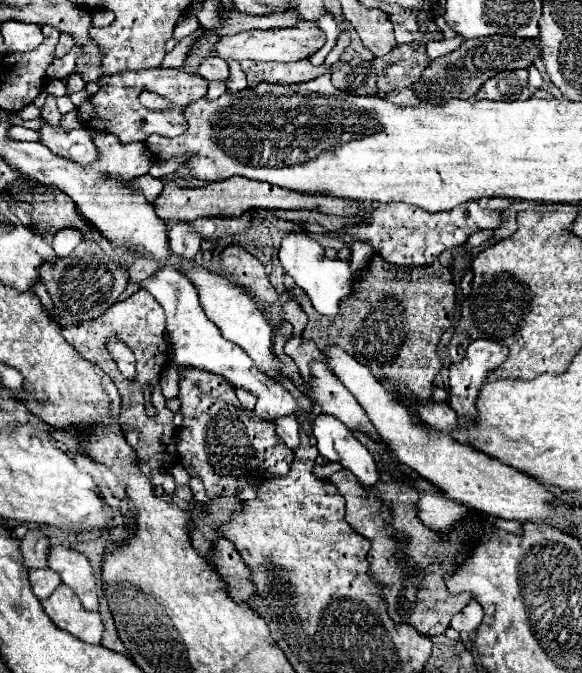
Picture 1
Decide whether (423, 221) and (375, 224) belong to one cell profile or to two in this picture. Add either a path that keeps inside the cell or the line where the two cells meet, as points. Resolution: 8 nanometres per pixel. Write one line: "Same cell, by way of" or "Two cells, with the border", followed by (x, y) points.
Same cell, by way of (395, 211)

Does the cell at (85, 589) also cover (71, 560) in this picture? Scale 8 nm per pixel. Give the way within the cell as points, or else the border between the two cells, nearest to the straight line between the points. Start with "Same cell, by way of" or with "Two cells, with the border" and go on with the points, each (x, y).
Same cell, by way of (77, 573)

